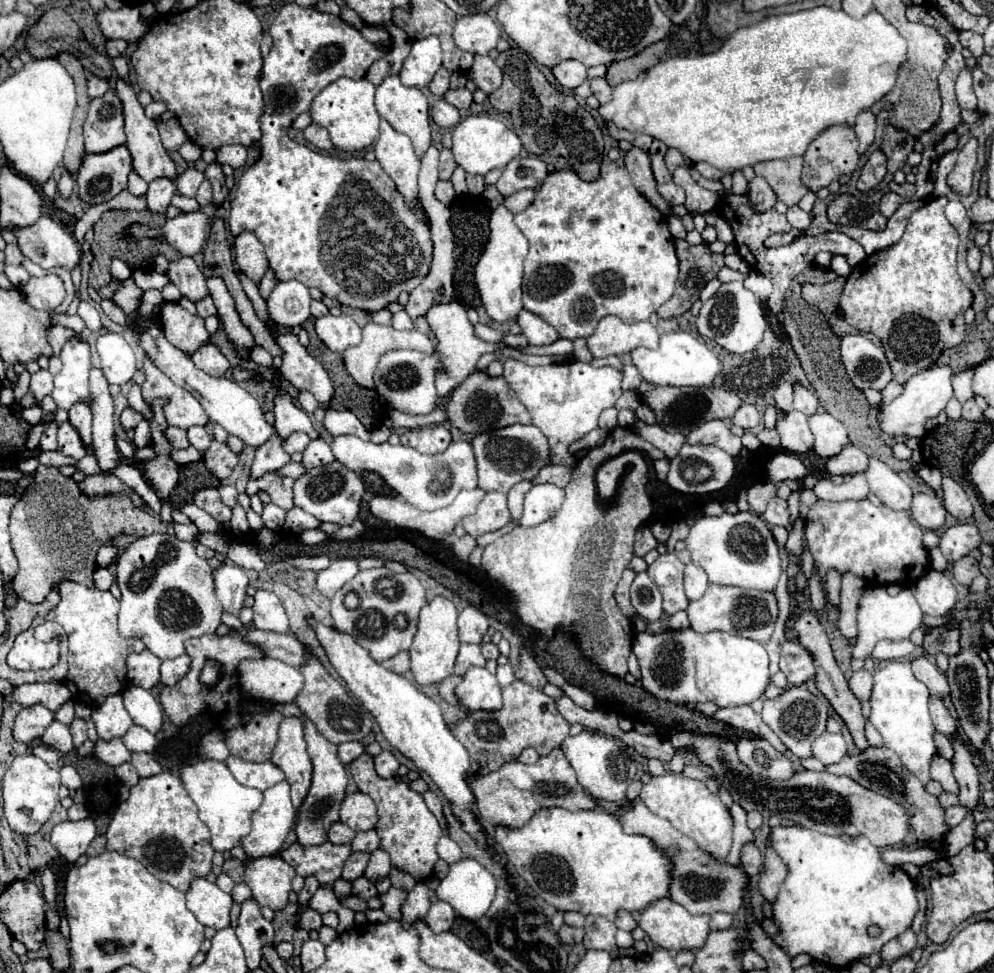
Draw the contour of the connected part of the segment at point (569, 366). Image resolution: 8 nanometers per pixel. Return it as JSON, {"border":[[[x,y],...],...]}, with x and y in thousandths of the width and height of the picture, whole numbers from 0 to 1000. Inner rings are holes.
{"border":[[[517,368],[507,370],[505,388],[519,403],[523,413],[531,419],[535,436],[541,438],[553,456],[553,475],[577,479],[579,471],[571,465],[573,456],[590,448],[594,442],[602,440],[602,428],[608,419],[618,417],[626,407],[626,382],[608,376],[598,378],[590,372],[567,372],[553,376],[531,376]]]}

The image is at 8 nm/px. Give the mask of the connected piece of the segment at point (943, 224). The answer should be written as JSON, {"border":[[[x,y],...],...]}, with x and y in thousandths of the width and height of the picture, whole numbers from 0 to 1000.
{"border":[[[940,203],[924,214],[915,222],[911,238],[899,253],[871,263],[863,273],[857,275],[845,306],[847,327],[865,341],[877,341],[887,349],[893,374],[899,382],[899,391],[905,395],[911,395],[915,386],[942,374],[944,366],[952,358],[968,354],[972,343],[970,321],[978,312],[978,300],[962,280],[962,259],[966,243],[950,222],[952,208],[952,203]]]}

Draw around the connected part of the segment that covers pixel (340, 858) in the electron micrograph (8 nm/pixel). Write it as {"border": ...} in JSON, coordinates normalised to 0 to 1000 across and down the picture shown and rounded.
{"border":[[[334,865],[312,872],[294,867],[290,874],[282,876],[284,882],[298,894],[298,898],[316,898],[322,909],[336,909],[343,901],[345,890],[353,877],[351,867],[338,868]]]}

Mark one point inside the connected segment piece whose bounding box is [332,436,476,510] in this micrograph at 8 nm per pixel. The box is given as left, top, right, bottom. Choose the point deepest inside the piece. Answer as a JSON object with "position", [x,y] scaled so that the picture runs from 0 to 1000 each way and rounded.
{"position":[431,495]}

